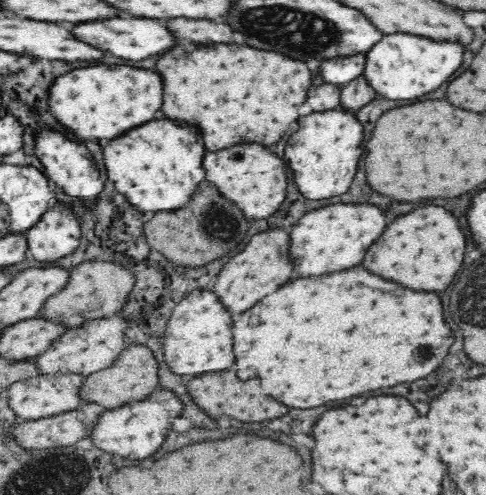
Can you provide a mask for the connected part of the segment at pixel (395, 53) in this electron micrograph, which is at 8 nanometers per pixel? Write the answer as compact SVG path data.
M410 34L386 36L376 44L364 60L364 80L388 100L414 100L444 84L462 64L462 48L456 44L440 44Z

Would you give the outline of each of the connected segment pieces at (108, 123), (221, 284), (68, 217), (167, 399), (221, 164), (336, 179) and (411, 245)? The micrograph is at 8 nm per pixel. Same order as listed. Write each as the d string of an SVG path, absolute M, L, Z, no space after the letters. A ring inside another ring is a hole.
M90 66L76 68L60 78L48 90L52 116L78 140L112 140L128 130L148 122L160 110L162 84L150 70L130 66Z
M280 230L262 232L262 234L252 236L246 248L222 266L222 270L218 272L212 284L212 294L220 300L224 310L232 314L240 314L252 308L252 304L256 304L266 294L274 292L280 284L288 282L288 278L292 276L292 264L288 264L286 250L288 250L288 236Z
M58 201L53 210L44 212L38 224L28 229L26 240L28 240L28 255L38 262L54 262L66 258L79 246L80 222L68 203Z
M162 390L159 394L162 399L149 396L144 404L126 404L120 408L104 410L90 432L92 446L128 460L148 458L156 448L160 448L164 436L173 431L172 422L182 414L184 408L170 390Z
M238 144L232 148L224 148L220 152L206 152L204 170L206 180L212 182L226 200L232 200L244 212L246 218L256 220L268 218L280 208L278 204L284 202L286 196L284 162L260 144Z
M326 110L304 116L298 124L300 128L286 142L284 158L288 160L300 194L308 200L324 200L346 194L362 156L362 148L358 144L362 138L360 122L348 114Z
M424 206L388 224L384 234L368 248L362 266L368 272L406 288L440 292L454 280L464 258L464 246L464 234L456 218L444 208Z

